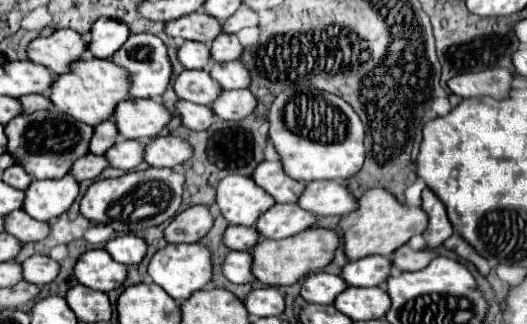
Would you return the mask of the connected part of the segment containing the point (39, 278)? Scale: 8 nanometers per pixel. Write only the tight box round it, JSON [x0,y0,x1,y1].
[22,254,60,286]

